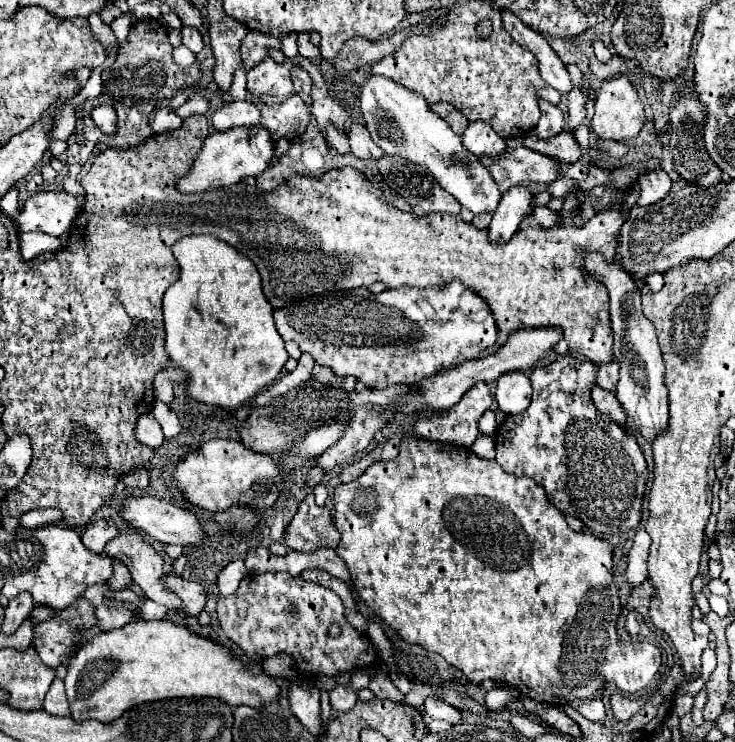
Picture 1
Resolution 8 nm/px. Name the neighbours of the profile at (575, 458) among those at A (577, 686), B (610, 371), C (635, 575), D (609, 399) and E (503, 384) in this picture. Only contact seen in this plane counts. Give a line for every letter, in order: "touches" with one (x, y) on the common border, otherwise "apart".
A: touches (534, 481)
B: touches (596, 376)
C: touches (629, 551)
D: touches (601, 411)
E: touches (530, 400)

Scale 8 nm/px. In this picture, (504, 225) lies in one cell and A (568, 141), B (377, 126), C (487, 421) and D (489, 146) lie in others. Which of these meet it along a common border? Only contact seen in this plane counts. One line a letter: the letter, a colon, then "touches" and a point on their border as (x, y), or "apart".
A: apart
B: touches (498, 202)
C: apart
D: apart

